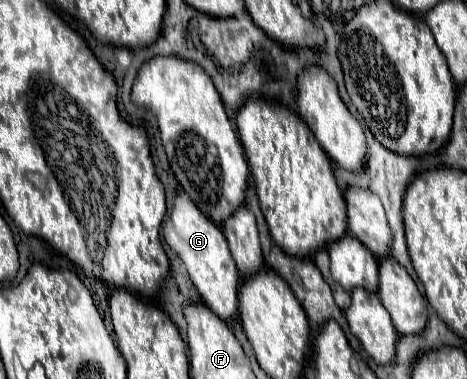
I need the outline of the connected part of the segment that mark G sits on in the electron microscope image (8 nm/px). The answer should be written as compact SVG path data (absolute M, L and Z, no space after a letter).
M180 190L174 198L174 208L170 214L170 222L162 224L164 242L174 250L174 254L182 260L190 280L198 288L202 302L216 312L222 320L228 320L238 310L238 270L232 262L232 254L228 250L228 242L222 230L200 212L194 200Z

